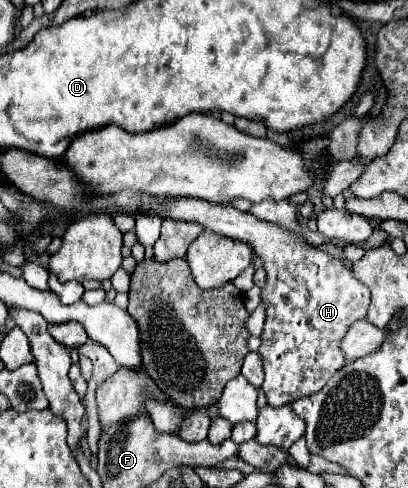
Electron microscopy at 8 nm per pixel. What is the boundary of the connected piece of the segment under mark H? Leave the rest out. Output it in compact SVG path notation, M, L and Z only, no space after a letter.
M198 198L166 200L162 204L154 204L150 210L134 212L134 216L136 214L200 224L210 232L250 244L254 254L264 262L268 282L262 288L262 298L268 302L268 316L262 332L260 354L266 374L262 390L268 396L268 404L284 406L310 396L344 366L344 356L340 352L342 336L350 324L366 316L370 292L338 258L308 246L304 240L294 240L294 236L290 236L290 232L282 232L282 228L270 228L270 224L254 220L248 212L240 212L224 204L210 204Z

